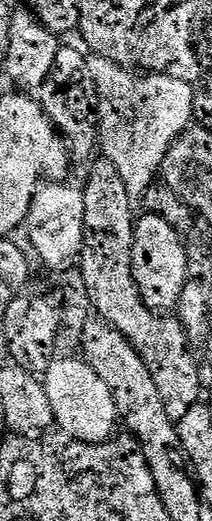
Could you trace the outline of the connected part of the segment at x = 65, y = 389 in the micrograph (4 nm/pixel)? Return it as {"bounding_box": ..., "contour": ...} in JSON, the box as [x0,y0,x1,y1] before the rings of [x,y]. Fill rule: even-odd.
{"bounding_box":[42,358,118,445],"contour":[[[53,358],[42,375],[42,382],[52,407],[53,422],[66,435],[67,440],[101,445],[117,432],[118,416],[114,395],[83,358]]]}

